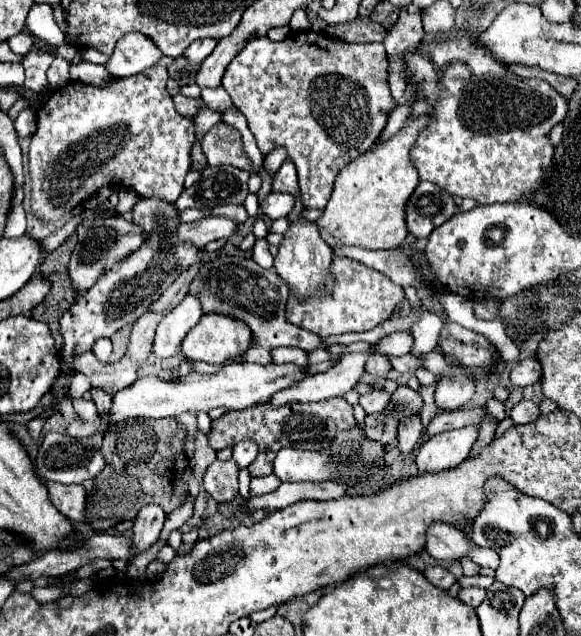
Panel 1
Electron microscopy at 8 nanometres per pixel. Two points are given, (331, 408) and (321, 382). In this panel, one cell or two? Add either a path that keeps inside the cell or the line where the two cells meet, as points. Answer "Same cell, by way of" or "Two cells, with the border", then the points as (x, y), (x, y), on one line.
Two cells, with the border (269, 404), (272, 407), (280, 408), (284, 405), (289, 405), (292, 403), (317, 403), (323, 401), (324, 399), (331, 399), (332, 397), (344, 396)

